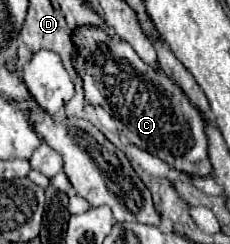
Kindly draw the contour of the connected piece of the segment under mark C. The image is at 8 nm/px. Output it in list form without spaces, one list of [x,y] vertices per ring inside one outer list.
[[[85,24],[85,28],[77,28],[77,32],[73,32],[73,46],[73,68],[83,80],[85,100],[105,108],[131,144],[153,152],[153,156],[191,178],[213,174],[205,120],[173,78],[157,68],[149,68],[149,64],[133,52],[131,44],[117,40],[117,36],[111,36],[99,26],[89,28],[89,24]]]

